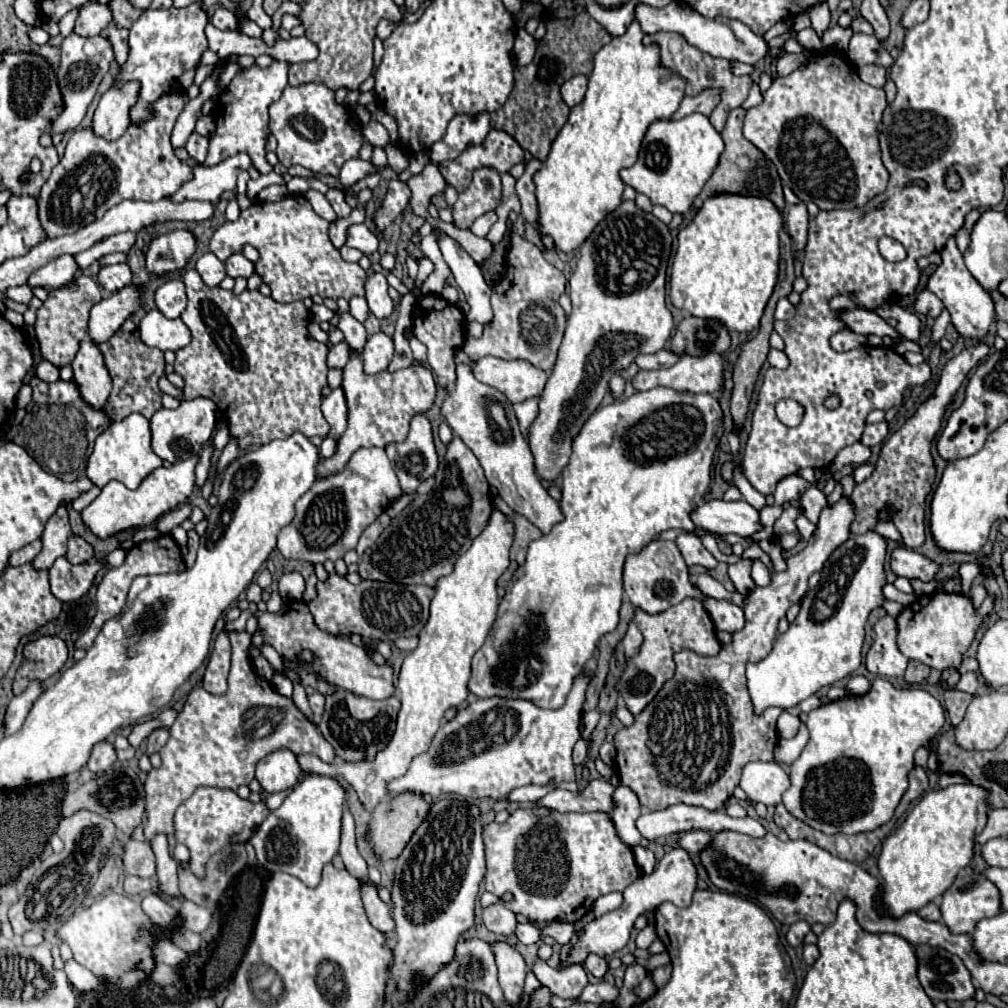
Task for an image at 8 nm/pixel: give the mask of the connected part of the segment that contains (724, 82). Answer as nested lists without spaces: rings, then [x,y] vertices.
[[[653,33],[653,35],[645,35],[645,45],[659,45],[661,65],[665,65],[667,69],[673,69],[679,77],[685,79],[685,93],[687,95],[697,95],[697,93],[701,93],[707,87],[719,87],[719,89],[723,89],[719,105],[709,115],[709,119],[711,119],[711,123],[713,123],[713,127],[717,131],[723,129],[729,111],[733,111],[735,107],[741,107],[741,103],[747,99],[749,89],[753,85],[753,79],[749,75],[735,77],[729,71],[729,61],[719,59],[719,57],[711,57],[709,53],[701,53],[701,49],[689,45],[685,41],[685,37],[681,37],[679,33]]]

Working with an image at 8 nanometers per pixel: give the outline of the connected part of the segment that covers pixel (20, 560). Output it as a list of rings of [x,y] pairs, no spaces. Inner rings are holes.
[[[37,539],[37,541],[33,541],[33,543],[25,545],[23,549],[19,549],[19,551],[13,551],[13,553],[11,553],[11,557],[9,557],[9,565],[11,565],[11,567],[25,565],[25,563],[33,561],[33,557],[35,557],[39,551],[41,551],[41,541]]]

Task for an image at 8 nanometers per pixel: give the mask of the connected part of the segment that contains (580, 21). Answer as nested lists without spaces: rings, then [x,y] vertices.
[[[587,13],[577,15],[577,27],[573,27],[573,19],[545,19],[547,35],[539,41],[535,59],[515,69],[515,89],[501,109],[491,113],[491,125],[509,133],[523,149],[531,151],[533,157],[545,161],[553,139],[565,125],[569,117],[569,107],[561,99],[561,85],[573,75],[591,73],[593,69],[593,53],[607,45],[613,37]]]

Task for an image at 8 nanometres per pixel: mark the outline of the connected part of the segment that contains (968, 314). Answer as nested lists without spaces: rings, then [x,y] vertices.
[[[949,237],[947,245],[943,247],[941,265],[929,277],[927,291],[935,293],[945,303],[945,309],[951,313],[953,327],[957,329],[957,333],[963,339],[975,339],[975,341],[985,339],[985,335],[989,333],[989,327],[993,325],[993,321],[997,317],[995,305],[993,305],[991,295],[985,293],[985,289],[981,289],[981,285],[977,285],[977,281],[973,281],[973,277],[969,277],[969,269],[965,269],[963,255],[959,253],[959,249],[955,245],[955,237]]]

